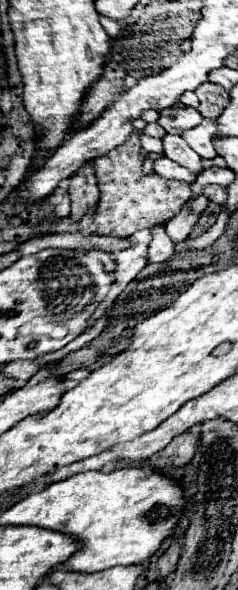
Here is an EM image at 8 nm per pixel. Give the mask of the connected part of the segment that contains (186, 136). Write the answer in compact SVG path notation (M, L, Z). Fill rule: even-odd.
M203 120L199 126L195 126L195 128L191 128L191 130L185 130L185 132L183 132L183 140L185 140L201 158L213 159L217 156L211 143L215 130L217 130L217 122Z

